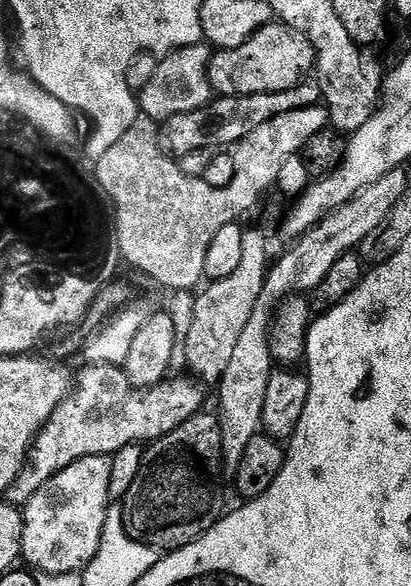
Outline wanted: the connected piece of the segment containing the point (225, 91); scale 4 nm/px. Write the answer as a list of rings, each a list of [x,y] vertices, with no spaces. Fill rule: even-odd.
[[[276,19],[246,39],[242,47],[213,52],[212,61],[208,65],[208,78],[213,90],[222,97],[266,95],[298,87],[298,83],[302,83],[315,67],[316,52],[307,35]]]

